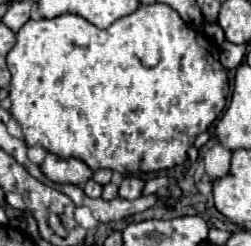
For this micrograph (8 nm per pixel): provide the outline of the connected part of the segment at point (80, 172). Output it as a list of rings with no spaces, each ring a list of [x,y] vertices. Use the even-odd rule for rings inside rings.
[[[55,154],[45,156],[41,172],[57,184],[75,184],[75,186],[83,186],[93,174],[93,170],[85,162],[77,158],[59,158]]]

